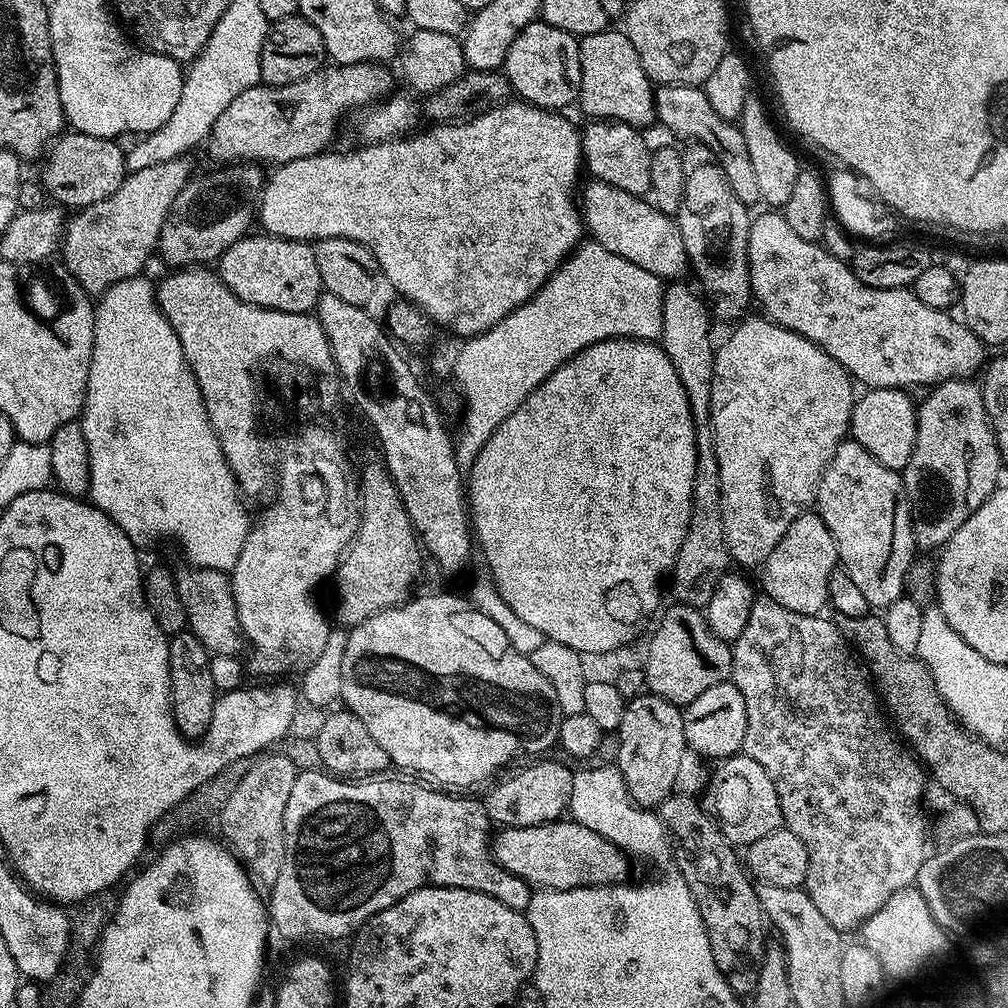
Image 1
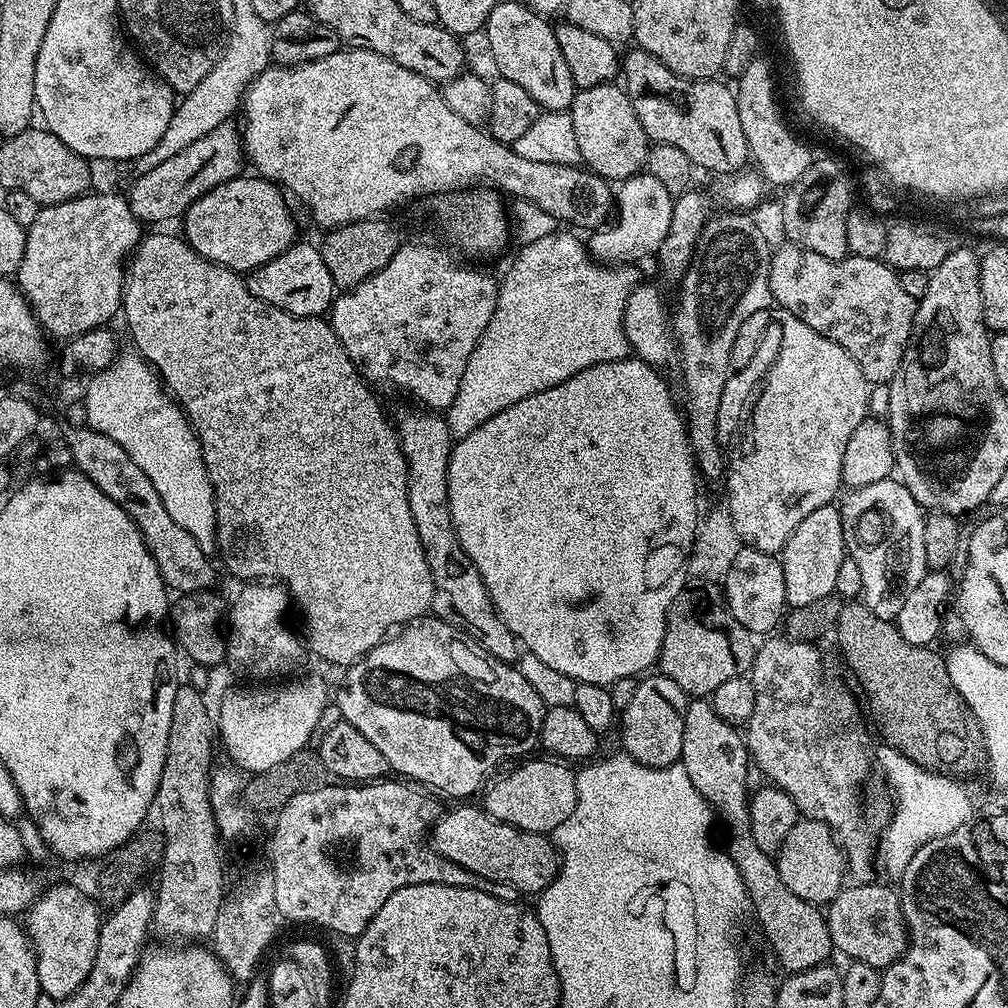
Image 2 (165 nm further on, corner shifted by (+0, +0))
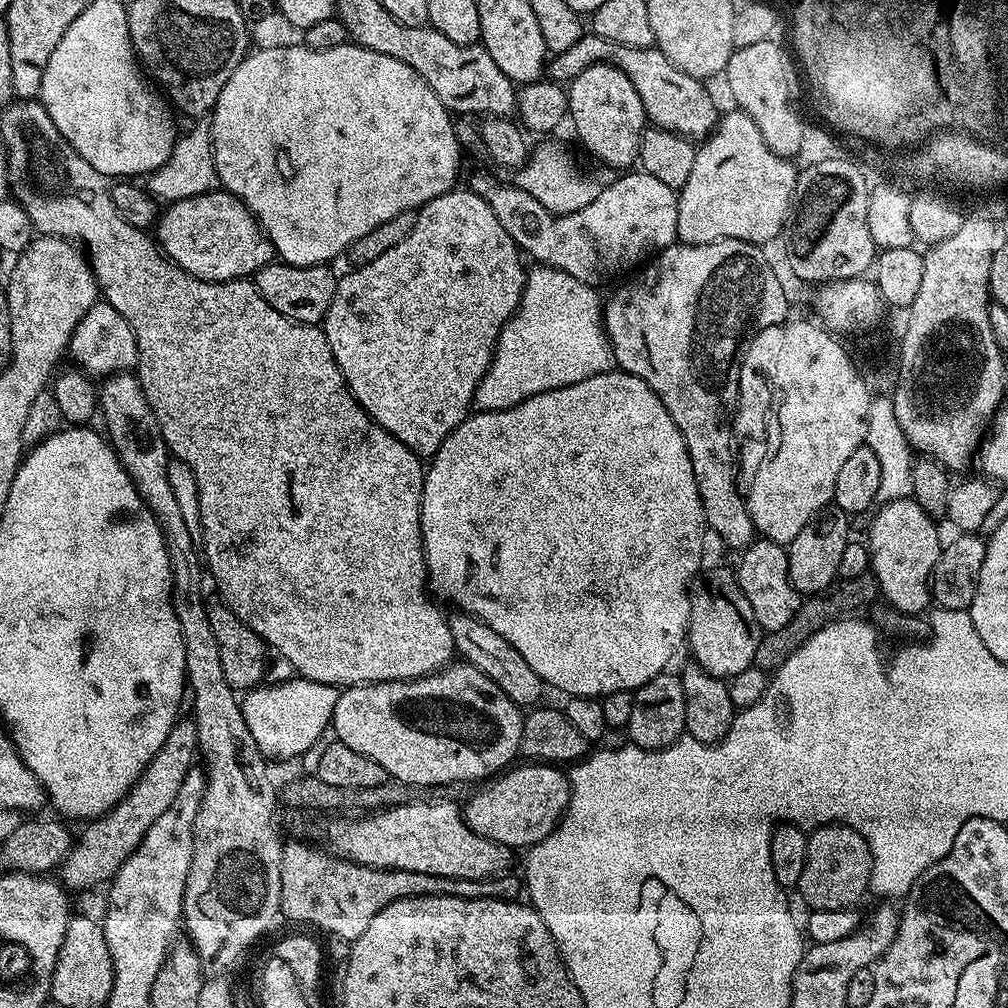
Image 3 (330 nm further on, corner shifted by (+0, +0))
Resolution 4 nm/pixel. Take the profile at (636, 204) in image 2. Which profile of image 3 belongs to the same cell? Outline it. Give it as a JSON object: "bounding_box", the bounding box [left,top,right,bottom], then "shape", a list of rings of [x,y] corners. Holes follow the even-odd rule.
{"bounding_box":[466,170,678,286],"shape":[[[628,170],[620,176],[613,179],[606,186],[602,194],[598,195],[598,198],[588,206],[582,206],[582,210],[578,210],[574,214],[566,214],[565,216],[556,216],[550,210],[546,210],[533,195],[526,193],[524,190],[516,187],[512,182],[503,184],[500,180],[495,180],[488,172],[476,172],[469,178],[468,184],[466,184],[467,191],[478,194],[478,198],[482,198],[490,206],[490,210],[494,210],[494,218],[498,218],[498,223],[502,226],[502,230],[506,230],[506,234],[510,234],[510,238],[516,243],[517,248],[521,253],[530,255],[536,259],[535,263],[540,266],[547,266],[550,268],[557,268],[560,272],[570,274],[574,278],[578,278],[578,282],[586,282],[593,286],[600,286],[603,280],[608,280],[611,276],[616,276],[619,272],[624,272],[627,268],[635,269],[637,266],[643,265],[649,258],[655,257],[657,254],[669,248],[671,244],[677,243],[676,231],[678,230],[678,192],[677,189],[664,185],[662,182],[658,182],[658,178],[654,178],[654,174],[645,172],[643,170]]]}

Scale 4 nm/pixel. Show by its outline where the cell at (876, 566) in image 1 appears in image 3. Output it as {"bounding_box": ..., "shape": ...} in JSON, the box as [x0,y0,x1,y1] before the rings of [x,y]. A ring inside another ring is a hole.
{"bounding_box":[866,498,942,613],"shape":[[[912,498],[881,503],[875,512],[866,543],[872,553],[870,572],[880,584],[880,596],[899,612],[923,613],[923,608],[933,603],[932,571],[942,551],[937,521]]]}

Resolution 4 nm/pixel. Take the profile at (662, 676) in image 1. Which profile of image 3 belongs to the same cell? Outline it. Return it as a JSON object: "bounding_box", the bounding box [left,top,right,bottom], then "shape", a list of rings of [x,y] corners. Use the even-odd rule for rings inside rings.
{"bounding_box":[686,567,762,678],"shape":[[[731,567],[729,568],[712,568],[707,572],[707,570],[701,571],[697,575],[696,579],[692,582],[692,587],[690,589],[692,597],[690,598],[690,618],[688,619],[688,635],[686,637],[686,648],[687,651],[692,651],[692,656],[697,665],[703,668],[704,671],[709,672],[711,676],[718,676],[721,678],[731,678],[742,674],[742,670],[753,667],[752,659],[754,654],[758,650],[758,642],[762,635],[762,630],[758,626],[758,618],[754,618],[754,610],[750,610],[750,602],[746,602],[746,594],[742,594],[742,586],[738,582],[735,571]]]}

